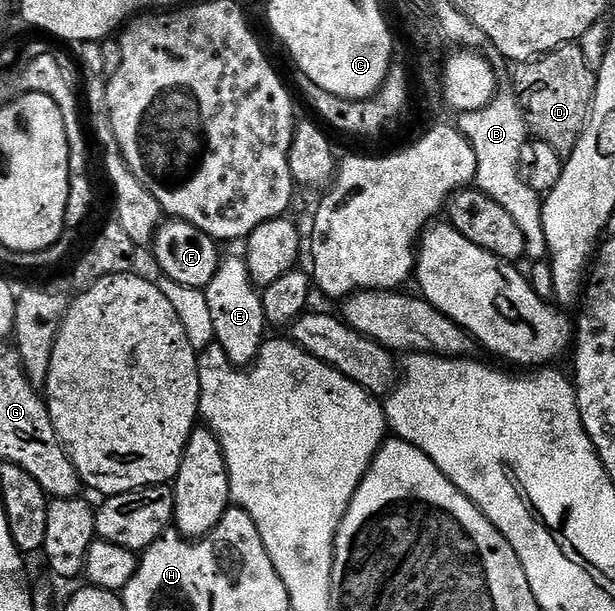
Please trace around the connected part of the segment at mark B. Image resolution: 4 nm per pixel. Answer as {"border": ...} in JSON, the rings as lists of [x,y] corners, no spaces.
{"border":[[[501,90],[482,109],[466,111],[459,116],[460,131],[468,138],[474,153],[478,157],[478,169],[474,180],[479,190],[487,193],[491,199],[498,201],[526,237],[526,255],[530,260],[547,260],[546,229],[542,229],[541,192],[530,189],[520,176],[520,158],[524,144],[529,142],[528,122],[524,119],[524,110],[520,108],[520,100],[511,90]]]}

